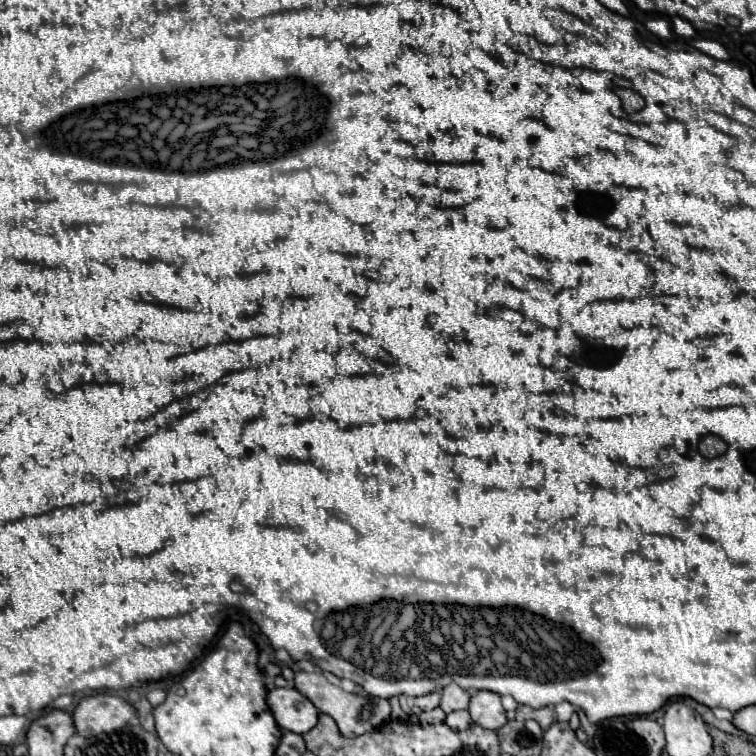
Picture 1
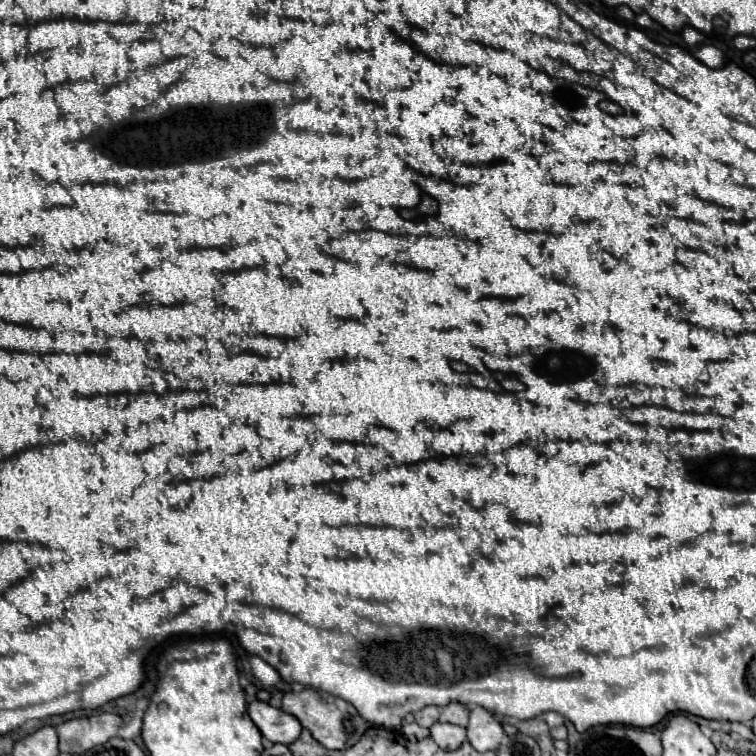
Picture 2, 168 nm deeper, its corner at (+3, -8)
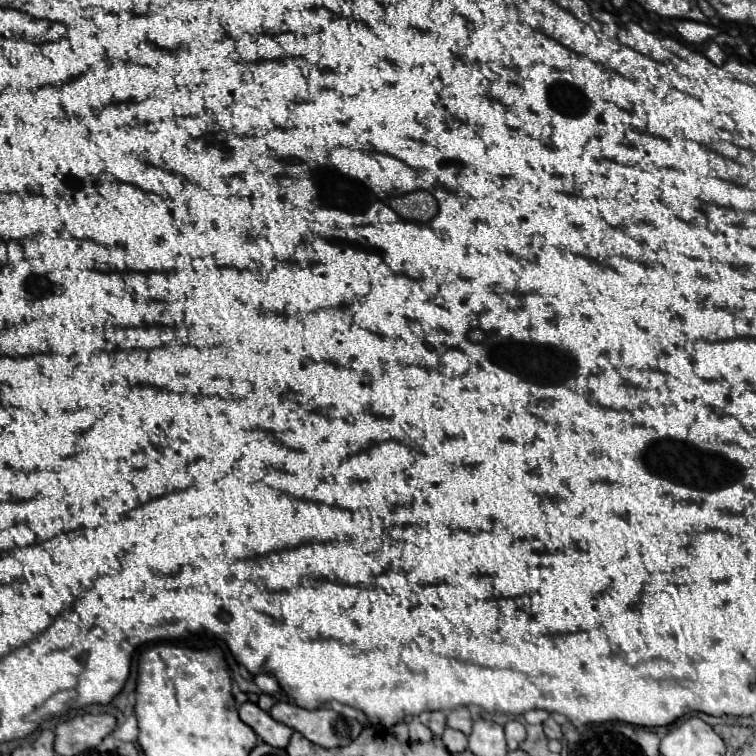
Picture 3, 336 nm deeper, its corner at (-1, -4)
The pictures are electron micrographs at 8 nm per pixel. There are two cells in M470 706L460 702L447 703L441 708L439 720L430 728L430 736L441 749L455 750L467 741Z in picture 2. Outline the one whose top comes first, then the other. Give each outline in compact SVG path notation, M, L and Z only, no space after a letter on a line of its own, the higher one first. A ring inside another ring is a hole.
M460 702L447 703L446 706L441 708L439 721L442 723L452 723L467 727L470 711L470 706L463 705Z
M438 720L430 728L430 736L441 749L455 750L467 741L467 729L452 723L442 723Z

